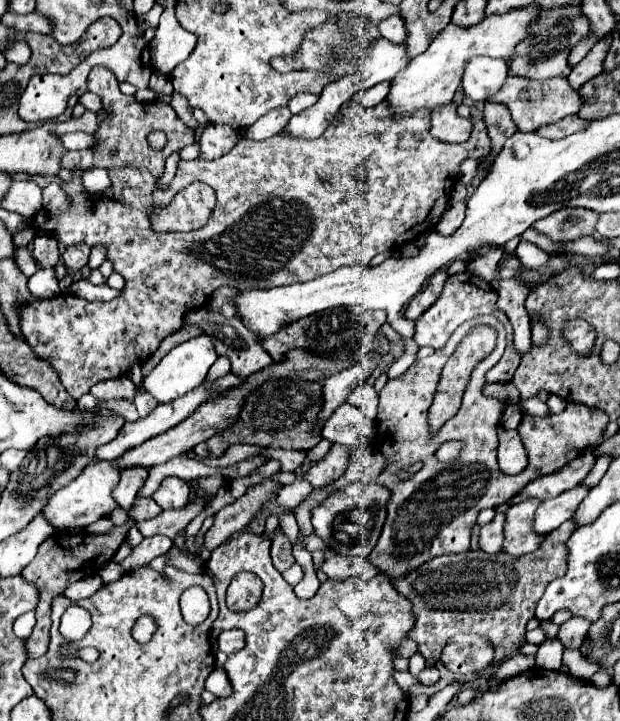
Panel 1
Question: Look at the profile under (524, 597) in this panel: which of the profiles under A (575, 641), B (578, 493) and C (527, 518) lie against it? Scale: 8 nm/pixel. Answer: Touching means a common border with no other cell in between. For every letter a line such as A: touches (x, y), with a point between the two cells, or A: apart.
A: apart
B: touches (558, 526)
C: touches (524, 554)

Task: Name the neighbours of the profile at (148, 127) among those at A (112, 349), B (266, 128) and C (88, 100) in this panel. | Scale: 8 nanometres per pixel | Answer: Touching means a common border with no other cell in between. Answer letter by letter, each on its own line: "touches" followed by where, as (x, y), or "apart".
A: touches (137, 168)
B: apart
C: touches (97, 95)

